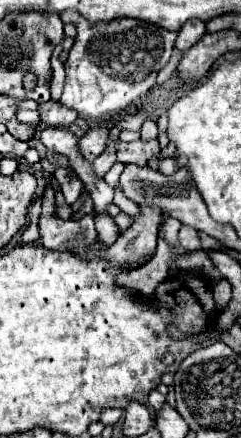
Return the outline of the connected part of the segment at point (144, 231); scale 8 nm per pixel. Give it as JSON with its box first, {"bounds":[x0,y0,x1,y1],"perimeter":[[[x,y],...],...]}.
{"bounds":[106,207,160,263],"perimeter":[[[140,207],[140,215],[134,219],[132,227],[120,233],[118,241],[106,251],[106,259],[114,263],[138,263],[144,255],[156,249],[158,225],[160,225],[160,209],[156,207]]]}

